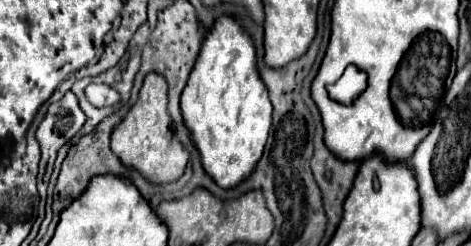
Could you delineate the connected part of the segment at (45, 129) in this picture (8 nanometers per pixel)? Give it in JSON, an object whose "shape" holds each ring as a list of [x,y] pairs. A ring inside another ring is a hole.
{"shape":[[[67,91],[59,103],[49,105],[45,119],[37,129],[37,141],[41,145],[41,169],[37,177],[37,187],[43,191],[49,183],[53,161],[57,151],[73,139],[73,135],[83,127],[85,113],[77,105],[77,97]]]}

